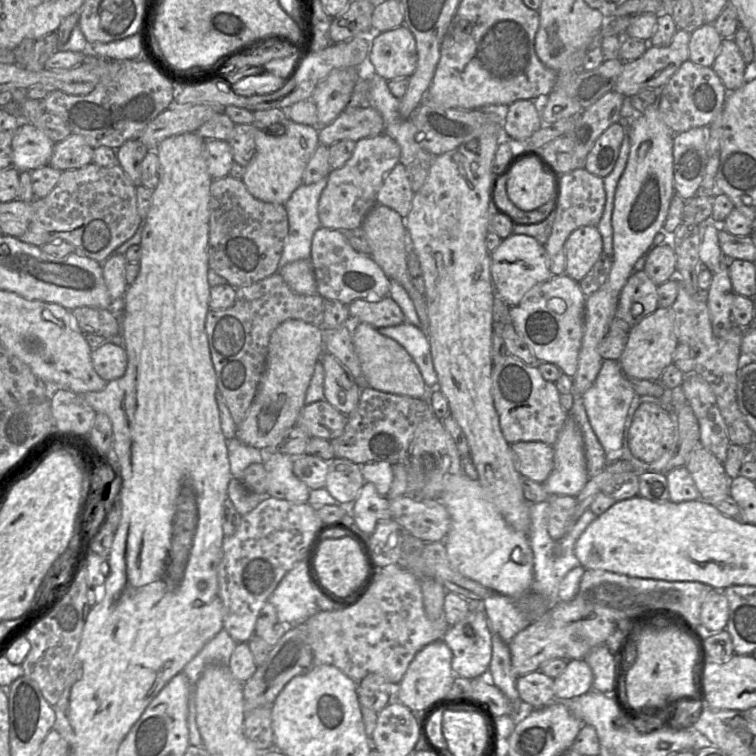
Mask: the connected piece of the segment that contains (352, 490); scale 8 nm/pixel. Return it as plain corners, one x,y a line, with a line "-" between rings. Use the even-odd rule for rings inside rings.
346,458
329,463
325,488
338,503
353,503
365,483
361,467

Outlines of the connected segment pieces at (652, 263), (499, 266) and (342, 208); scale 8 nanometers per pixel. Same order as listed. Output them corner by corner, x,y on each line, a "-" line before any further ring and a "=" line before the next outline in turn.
669,244
655,247
646,258
644,271
657,285
676,277
677,258
674,248
=
511,234
502,239
500,245
490,255
490,270
495,291
510,307
518,305
535,285
553,276
549,269
545,246
535,238
521,234
=
386,133
357,141
351,158
343,167
332,170
328,175
328,183
321,194
318,204
321,227
335,230
352,230
361,227
368,212
378,204
376,200
377,193
386,175
400,162
400,155
400,146

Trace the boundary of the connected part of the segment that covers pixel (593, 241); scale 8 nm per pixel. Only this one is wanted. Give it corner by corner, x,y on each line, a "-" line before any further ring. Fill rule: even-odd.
595,226
574,230
564,245
565,273
580,282
603,254
603,240

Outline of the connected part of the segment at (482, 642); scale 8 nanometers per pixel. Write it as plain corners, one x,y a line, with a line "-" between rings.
469,600
471,610
464,619
450,626
443,641
452,651
455,675
473,679
489,670
492,659
492,631
483,601

